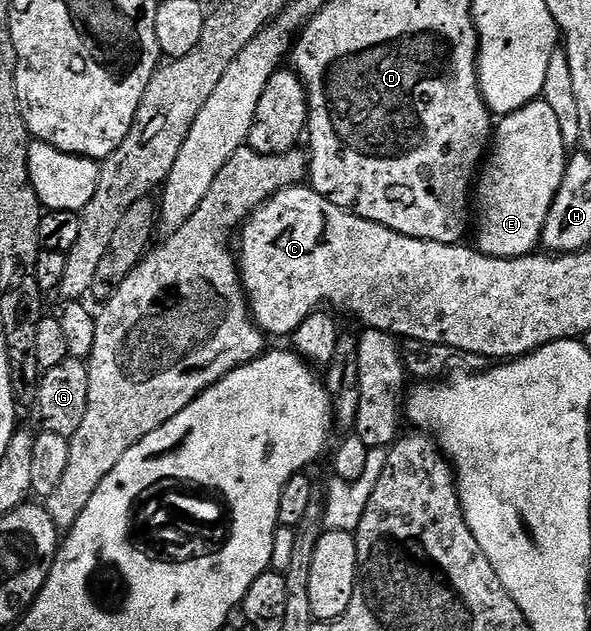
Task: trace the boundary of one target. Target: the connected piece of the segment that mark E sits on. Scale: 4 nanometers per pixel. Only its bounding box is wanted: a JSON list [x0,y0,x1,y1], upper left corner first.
[476,100,568,258]

